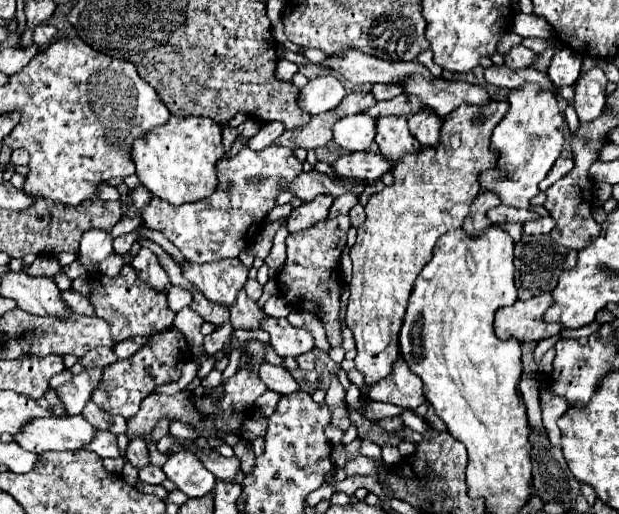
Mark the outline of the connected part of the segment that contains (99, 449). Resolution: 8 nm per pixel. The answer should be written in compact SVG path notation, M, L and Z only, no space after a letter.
M97 431L95 439L89 445L85 445L85 449L95 451L99 457L123 457L117 447L117 437L109 431Z

